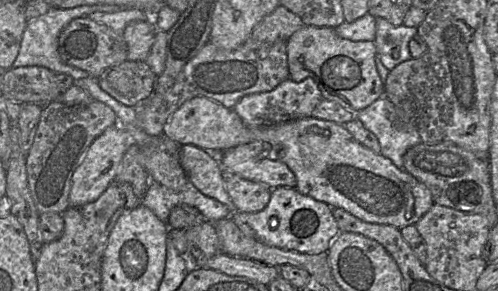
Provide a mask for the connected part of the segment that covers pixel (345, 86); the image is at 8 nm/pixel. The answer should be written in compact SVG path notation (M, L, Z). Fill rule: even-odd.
M304 25L287 40L289 78L301 82L311 77L318 85L322 99L335 101L344 108L357 113L384 95L384 83L375 64L374 41L352 41L340 37L335 28Z

